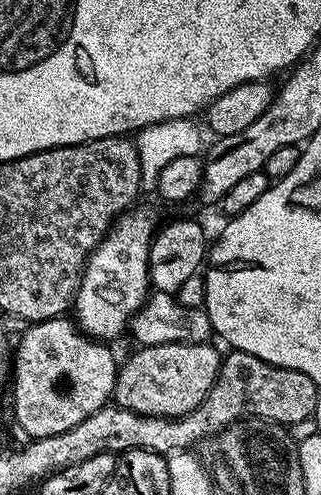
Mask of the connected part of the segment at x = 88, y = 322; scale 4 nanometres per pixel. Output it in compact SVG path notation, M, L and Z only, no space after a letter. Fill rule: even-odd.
M136 205L115 220L113 229L87 258L73 300L73 319L83 334L100 341L112 341L128 330L131 316L143 308L149 294L151 278L147 258L156 230L154 209Z

